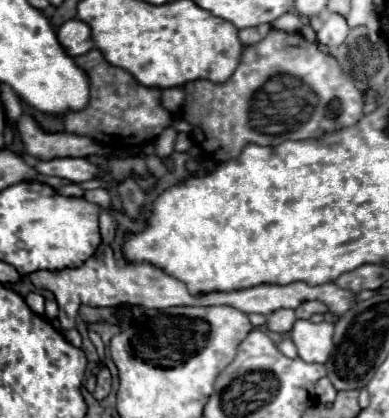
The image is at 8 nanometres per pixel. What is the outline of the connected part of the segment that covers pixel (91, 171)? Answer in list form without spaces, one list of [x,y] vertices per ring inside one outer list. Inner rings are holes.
[[[64,157],[64,159],[52,159],[52,161],[38,161],[34,167],[42,175],[56,175],[70,179],[74,183],[90,181],[98,175],[98,167],[90,163],[88,159],[76,159],[76,157]]]

